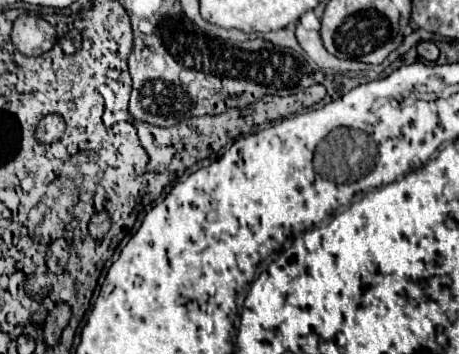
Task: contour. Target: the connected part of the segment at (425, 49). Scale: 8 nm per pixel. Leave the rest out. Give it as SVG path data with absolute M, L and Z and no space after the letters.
M423 41L423 43L419 43L419 55L425 59L425 61L437 61L437 57L439 57L439 49L435 47L435 43L431 43L431 41Z

